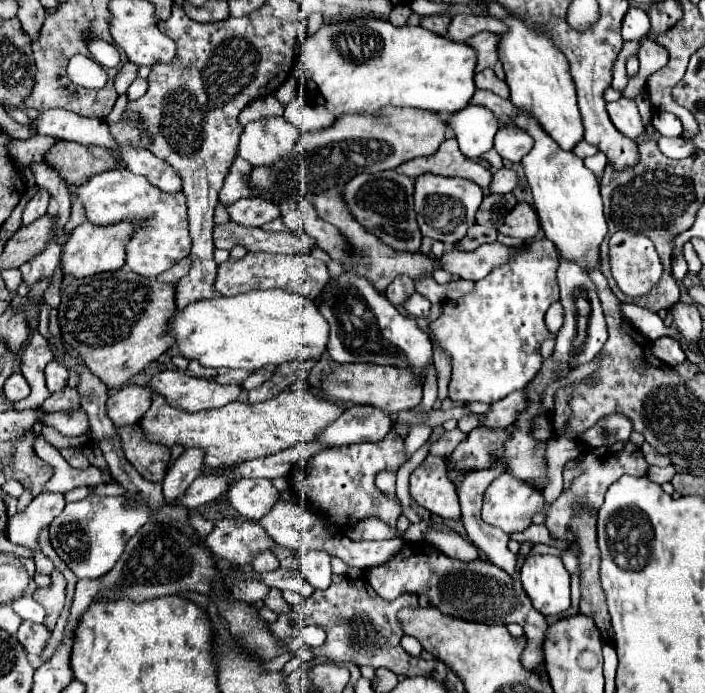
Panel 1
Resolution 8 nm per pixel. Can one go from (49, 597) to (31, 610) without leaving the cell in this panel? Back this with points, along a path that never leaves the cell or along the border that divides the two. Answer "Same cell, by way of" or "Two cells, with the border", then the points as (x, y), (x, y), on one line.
Two cells, with the border (33, 597), (34, 600), (36, 600), (36, 602), (39, 602), (43, 606), (43, 609), (45, 610), (46, 619), (43, 619), (43, 624)

